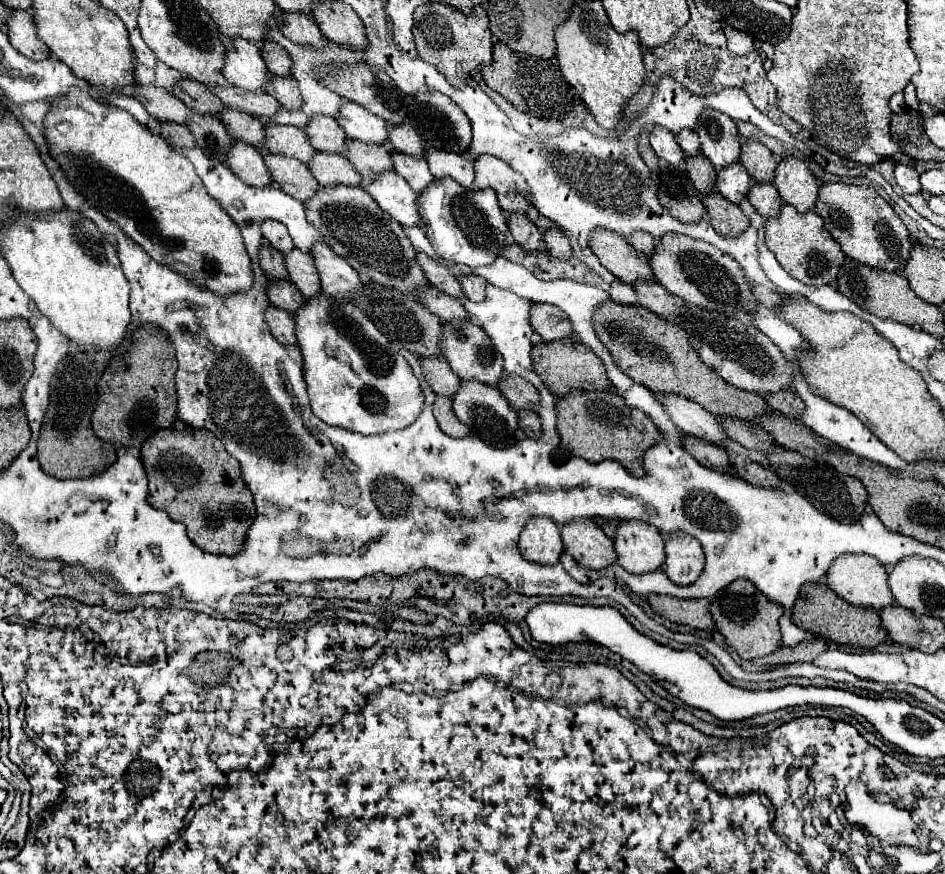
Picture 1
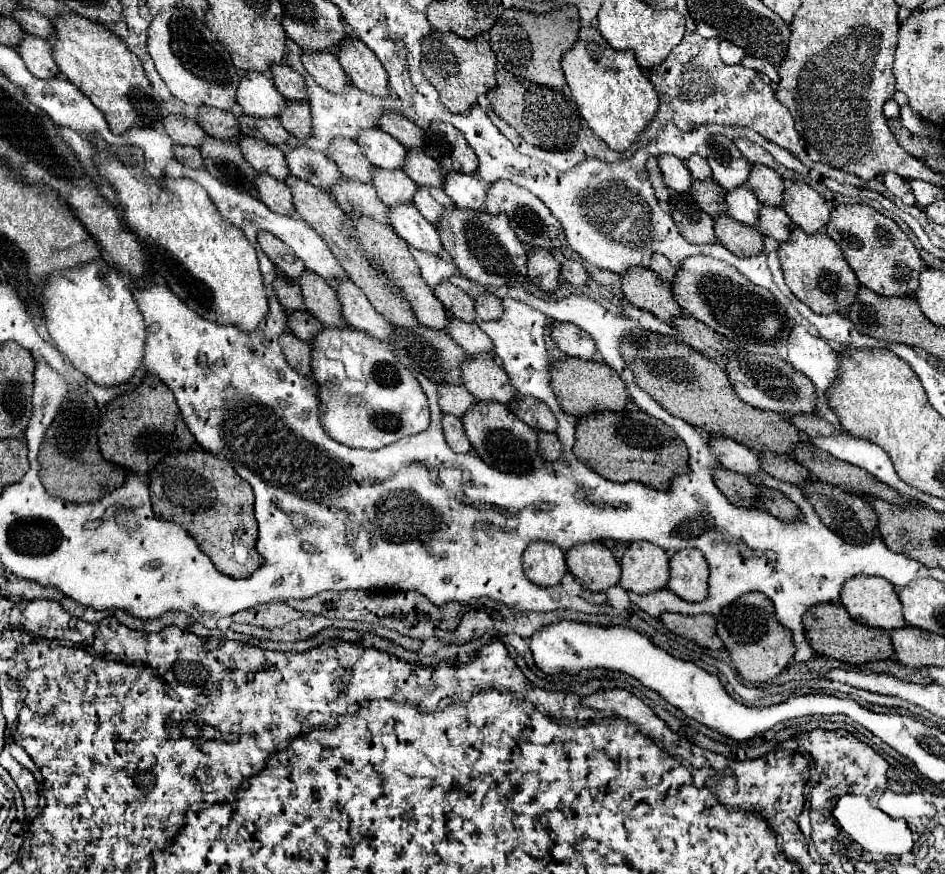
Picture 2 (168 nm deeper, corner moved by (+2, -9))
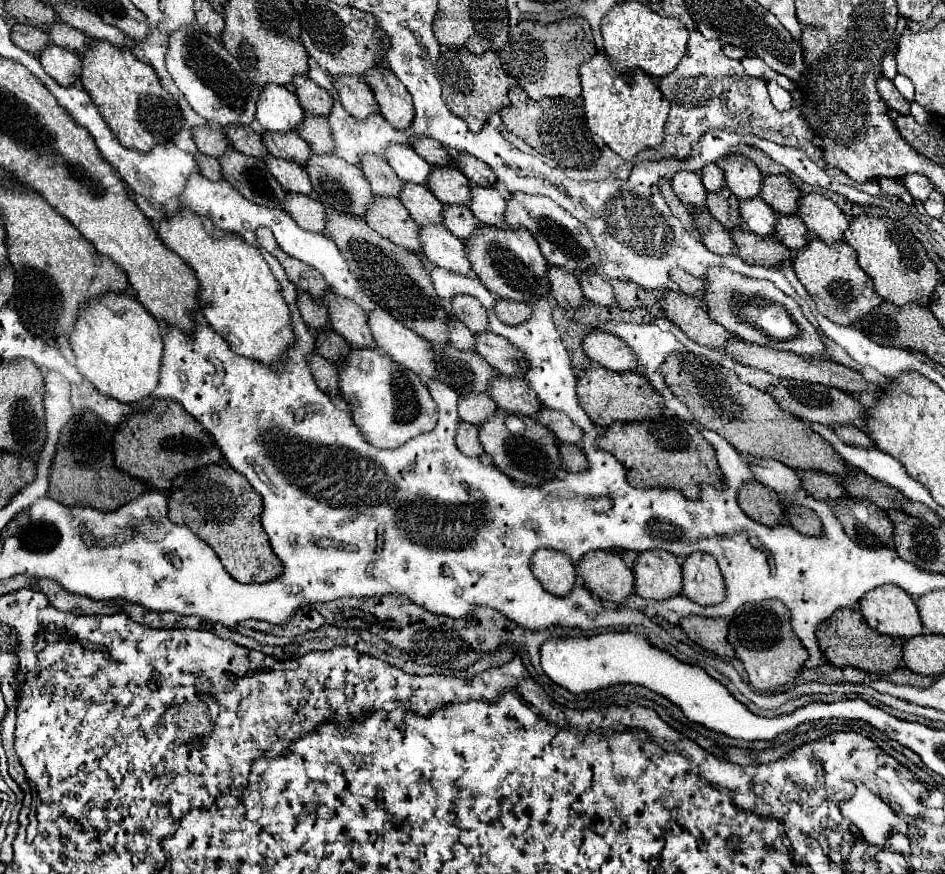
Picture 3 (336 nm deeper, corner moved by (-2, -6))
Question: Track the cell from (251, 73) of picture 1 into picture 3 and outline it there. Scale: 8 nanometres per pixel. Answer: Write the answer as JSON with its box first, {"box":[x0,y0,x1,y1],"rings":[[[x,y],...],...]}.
{"box":[257,84,305,132],"rings":[[[267,84],[257,100],[257,122],[265,132],[293,132],[303,122],[305,110],[287,86]]]}

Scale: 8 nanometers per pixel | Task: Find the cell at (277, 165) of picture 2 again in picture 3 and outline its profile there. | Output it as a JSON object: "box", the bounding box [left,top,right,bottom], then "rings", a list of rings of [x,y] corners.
{"box":[263,154,313,196],"rings":[[[267,154],[263,158],[263,162],[267,164],[269,172],[279,180],[279,184],[287,190],[287,192],[297,192],[297,194],[305,194],[309,196],[313,192],[311,188],[311,180],[305,172],[303,166],[299,164],[293,164],[289,160],[281,160],[281,158],[275,158],[271,154]]]}

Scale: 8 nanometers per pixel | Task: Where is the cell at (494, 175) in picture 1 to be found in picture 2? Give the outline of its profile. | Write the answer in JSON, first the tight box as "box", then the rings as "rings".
{"box":[485,179,565,249],"rings":[[[499,179],[495,183],[489,185],[487,189],[487,201],[485,201],[485,209],[489,213],[505,213],[511,221],[511,227],[515,231],[515,235],[531,245],[531,247],[543,247],[543,249],[557,249],[561,245],[565,245],[565,239],[563,239],[563,227],[561,223],[549,213],[549,209],[543,205],[541,199],[533,197],[527,189],[507,181],[507,179]]]}

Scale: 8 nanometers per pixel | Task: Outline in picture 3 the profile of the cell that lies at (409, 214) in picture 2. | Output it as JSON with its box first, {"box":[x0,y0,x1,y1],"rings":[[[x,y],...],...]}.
{"box":[419,226,471,276],"rings":[[[423,226],[419,240],[425,258],[429,258],[435,266],[451,270],[461,276],[471,274],[465,244],[457,236],[453,236],[445,226]]]}

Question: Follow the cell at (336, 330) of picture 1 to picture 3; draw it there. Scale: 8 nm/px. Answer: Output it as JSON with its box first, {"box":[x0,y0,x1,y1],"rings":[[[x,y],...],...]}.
{"box":[339,348,437,448],"rings":[[[351,348],[347,360],[339,364],[341,392],[353,412],[353,420],[377,448],[397,448],[411,438],[425,434],[437,424],[437,404],[431,400],[427,386],[405,366],[393,362],[381,350]]]}

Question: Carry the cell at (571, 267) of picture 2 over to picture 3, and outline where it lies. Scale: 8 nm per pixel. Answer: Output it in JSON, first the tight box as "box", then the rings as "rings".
{"box":[579,274,615,308],"rings":[[[585,274],[585,276],[581,276],[579,284],[581,284],[587,300],[591,300],[599,306],[607,306],[607,308],[611,308],[615,304],[613,288],[605,278],[601,278],[597,274]]]}

